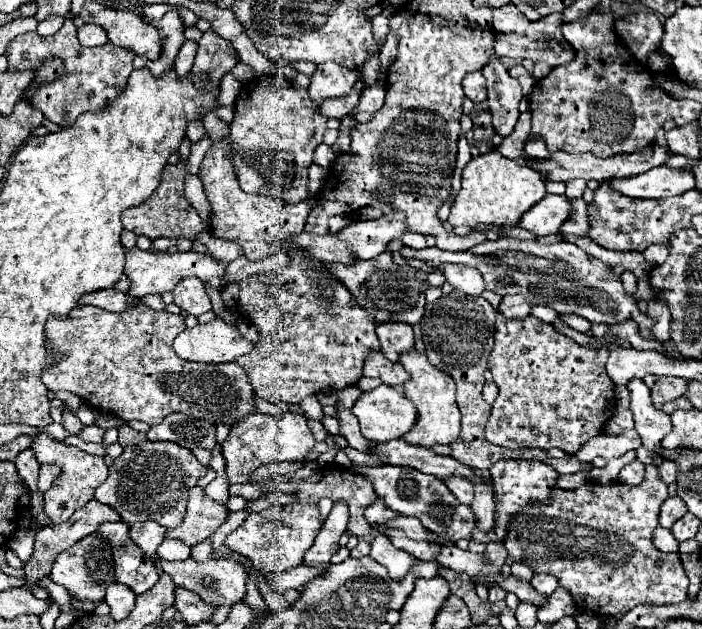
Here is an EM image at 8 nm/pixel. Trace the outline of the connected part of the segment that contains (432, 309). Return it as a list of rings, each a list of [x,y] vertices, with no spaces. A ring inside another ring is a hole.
[[[456,289],[450,291],[448,295],[442,295],[436,303],[426,303],[424,319],[420,321],[422,341],[426,345],[428,361],[434,367],[442,369],[444,373],[450,373],[450,377],[458,387],[456,401],[462,411],[462,431],[460,431],[460,437],[450,445],[452,457],[476,469],[490,469],[490,465],[500,459],[530,459],[530,457],[540,457],[548,465],[554,465],[558,473],[576,473],[582,469],[590,469],[586,463],[578,461],[574,455],[552,459],[542,449],[512,451],[504,447],[494,447],[484,439],[484,427],[490,415],[490,405],[482,397],[482,387],[486,383],[484,373],[488,369],[488,357],[494,349],[494,321],[496,321],[496,309],[484,297],[472,297]]]

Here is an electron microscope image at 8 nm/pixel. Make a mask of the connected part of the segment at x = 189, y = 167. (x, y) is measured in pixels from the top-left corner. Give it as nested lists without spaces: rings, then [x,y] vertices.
[[[204,135],[200,141],[192,143],[190,157],[186,161],[182,161],[182,165],[166,165],[164,171],[162,171],[160,185],[152,193],[152,197],[146,203],[138,205],[138,207],[130,207],[130,209],[122,211],[124,229],[128,229],[128,231],[132,231],[136,235],[146,235],[150,239],[156,239],[156,237],[170,237],[170,239],[186,237],[186,239],[192,239],[194,233],[202,231],[204,229],[202,219],[198,217],[196,209],[184,197],[184,177],[198,173],[200,163],[202,163],[206,151],[210,149],[210,145],[212,145],[210,135]]]

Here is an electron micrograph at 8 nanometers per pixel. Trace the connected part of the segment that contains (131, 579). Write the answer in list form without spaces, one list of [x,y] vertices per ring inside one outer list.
[[[124,521],[102,523],[96,529],[96,535],[104,537],[112,547],[116,581],[130,587],[134,595],[142,595],[158,581],[158,569],[154,567],[152,559],[146,557],[146,553],[142,553],[142,549],[138,549],[134,541],[130,541],[128,527],[130,525],[126,525]]]

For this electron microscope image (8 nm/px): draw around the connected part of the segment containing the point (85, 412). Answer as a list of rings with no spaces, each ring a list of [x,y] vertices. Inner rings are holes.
[[[82,403],[82,405],[80,405],[80,411],[76,413],[76,417],[78,417],[84,425],[92,425],[92,423],[96,421],[96,409],[94,409],[92,405]]]

